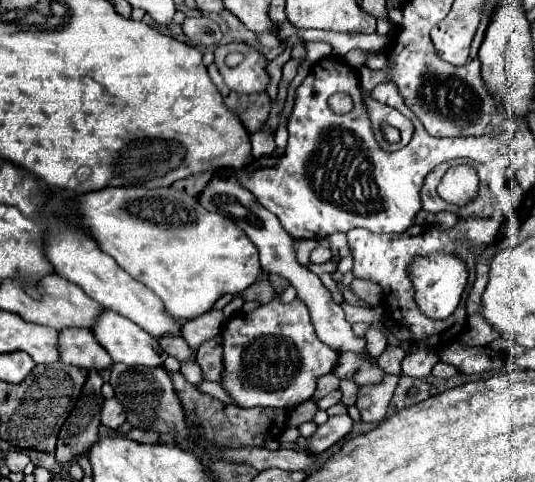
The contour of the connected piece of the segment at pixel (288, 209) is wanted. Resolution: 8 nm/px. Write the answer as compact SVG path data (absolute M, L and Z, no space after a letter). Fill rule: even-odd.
M343 57L317 61L297 87L285 155L255 159L235 173L239 185L247 187L265 209L275 213L293 239L323 239L335 231L347 233L355 227L365 227L373 233L403 233L415 225L415 217L421 211L419 191L435 165L459 157L487 163L503 147L503 141L489 135L455 139L431 137L411 109L405 107L391 81L375 87L375 101L397 109L415 125L409 145L395 153L385 153L373 137L365 109L365 93L357 73ZM339 91L353 97L355 109L349 115L335 115L327 105L327 99Z

